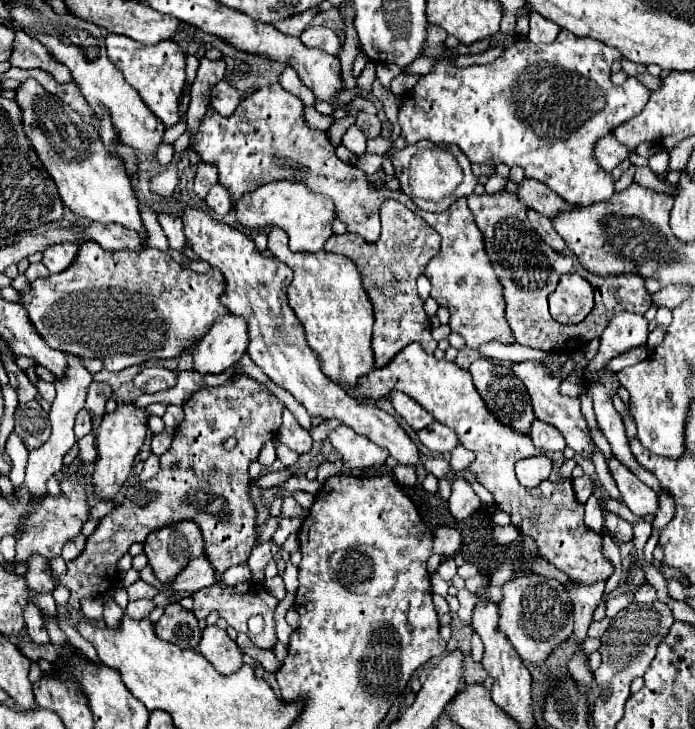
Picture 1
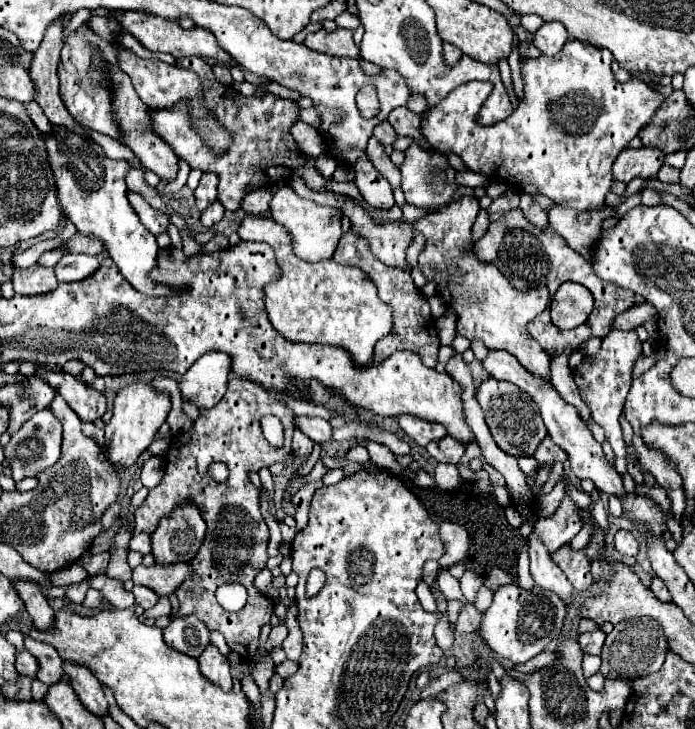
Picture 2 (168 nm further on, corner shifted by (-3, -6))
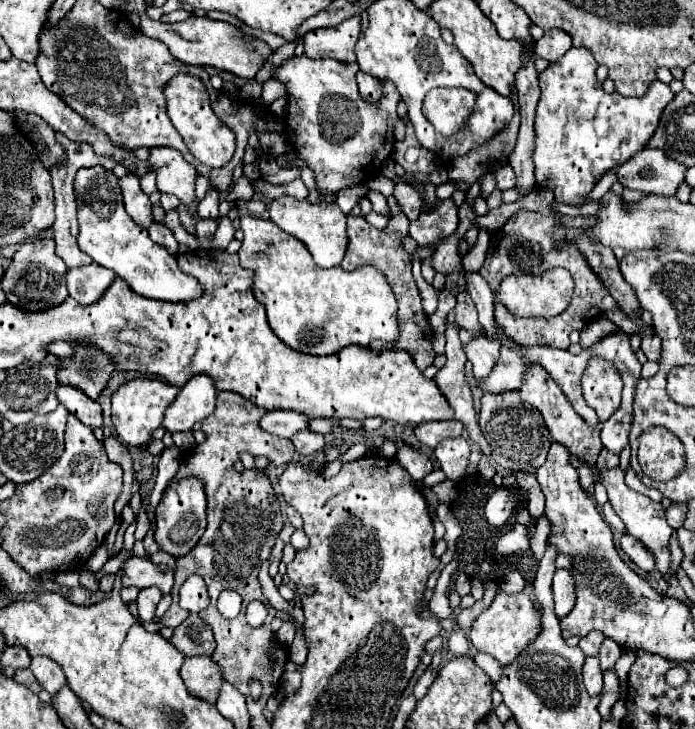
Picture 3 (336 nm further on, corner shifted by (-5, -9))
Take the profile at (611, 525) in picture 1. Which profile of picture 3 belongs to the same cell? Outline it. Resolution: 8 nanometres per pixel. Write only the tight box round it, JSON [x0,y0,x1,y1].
[621,534,655,572]

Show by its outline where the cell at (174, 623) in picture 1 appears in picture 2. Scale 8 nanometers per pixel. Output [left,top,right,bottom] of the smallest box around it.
[163,615,209,657]

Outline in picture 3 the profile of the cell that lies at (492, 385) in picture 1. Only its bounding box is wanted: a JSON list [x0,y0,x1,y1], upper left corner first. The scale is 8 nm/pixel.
[479,392,551,472]

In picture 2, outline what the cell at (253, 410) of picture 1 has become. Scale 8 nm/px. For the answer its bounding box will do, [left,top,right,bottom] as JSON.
[133,375,295,657]

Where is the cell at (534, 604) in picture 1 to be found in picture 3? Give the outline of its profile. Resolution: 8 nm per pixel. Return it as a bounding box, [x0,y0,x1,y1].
[469,592,541,666]

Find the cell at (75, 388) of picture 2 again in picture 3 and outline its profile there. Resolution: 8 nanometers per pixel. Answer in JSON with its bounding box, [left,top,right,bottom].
[57,386,103,428]

